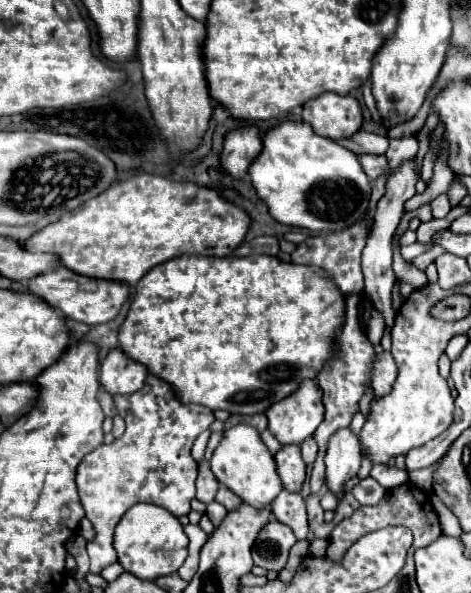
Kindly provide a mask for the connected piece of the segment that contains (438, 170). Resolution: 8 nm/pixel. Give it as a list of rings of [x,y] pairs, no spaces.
[[[439,153],[437,161],[435,161],[435,167],[433,167],[433,177],[431,177],[425,193],[415,195],[415,197],[405,205],[405,211],[409,213],[409,211],[419,209],[421,205],[431,203],[435,197],[439,197],[441,193],[447,191],[451,179],[453,179],[453,171],[451,171],[451,167],[449,167],[449,153]]]

